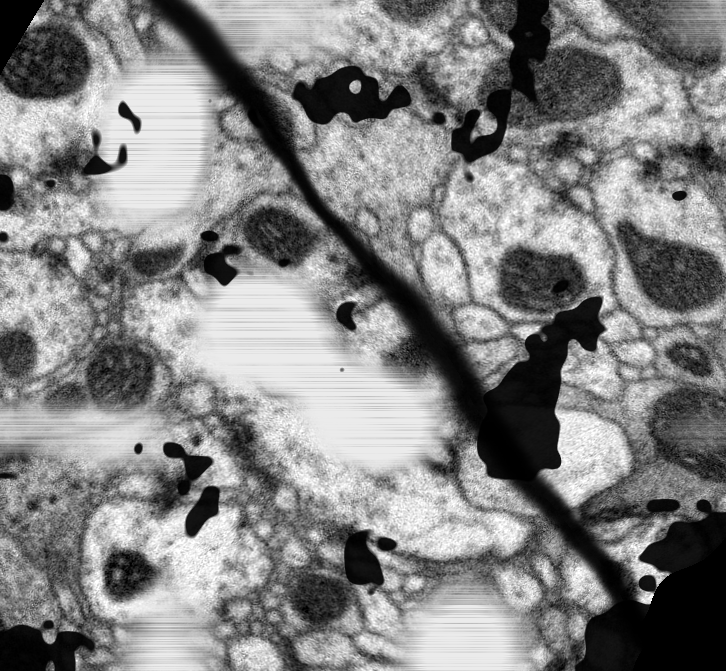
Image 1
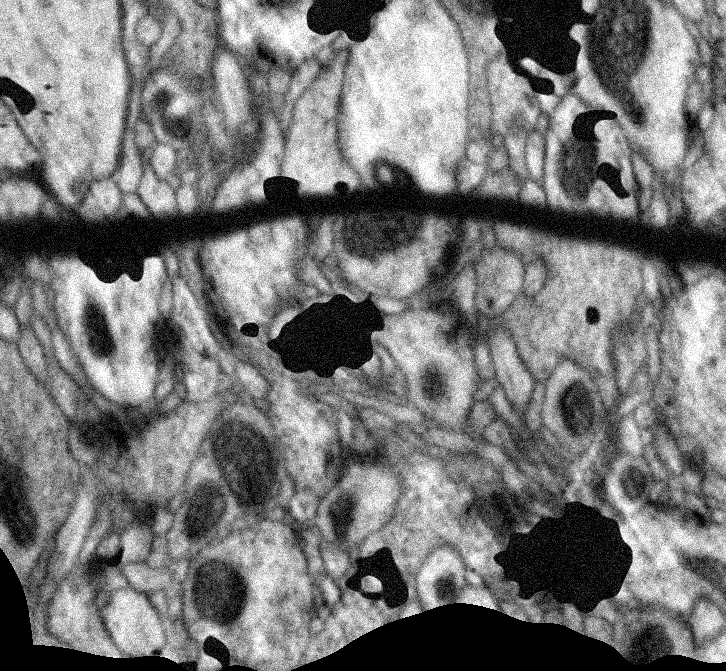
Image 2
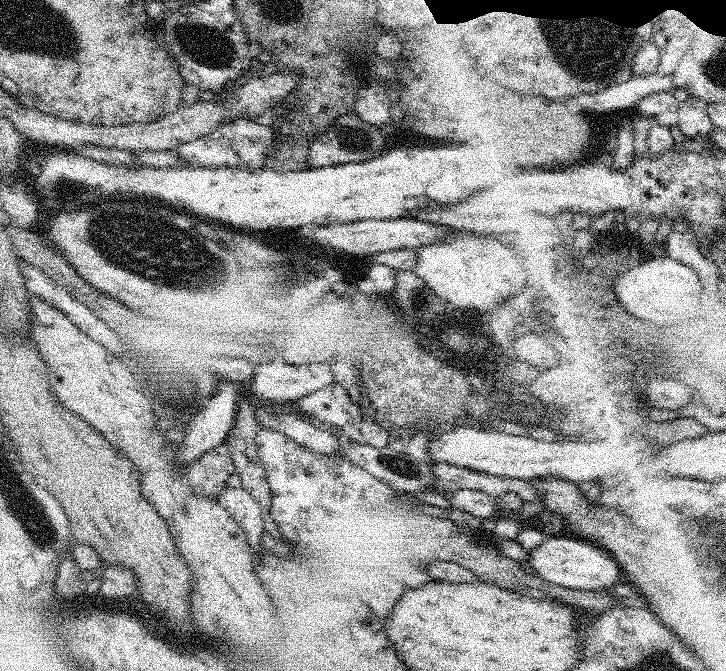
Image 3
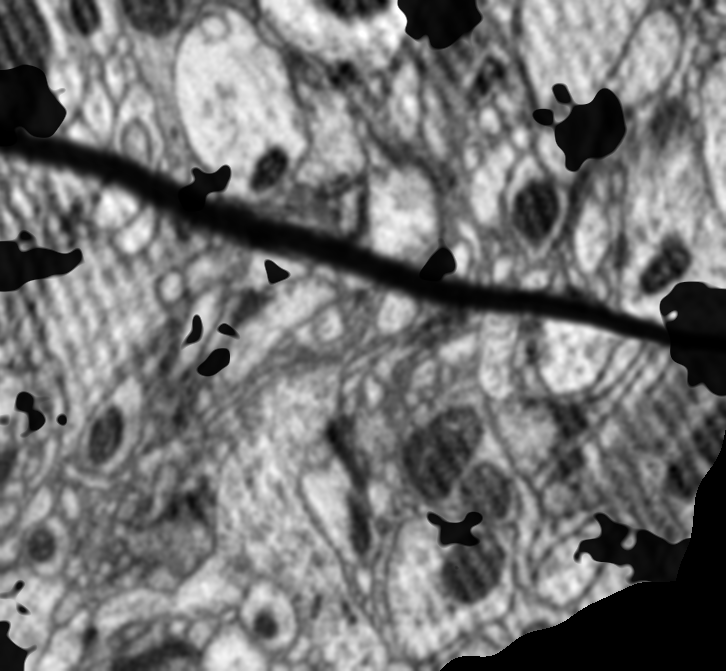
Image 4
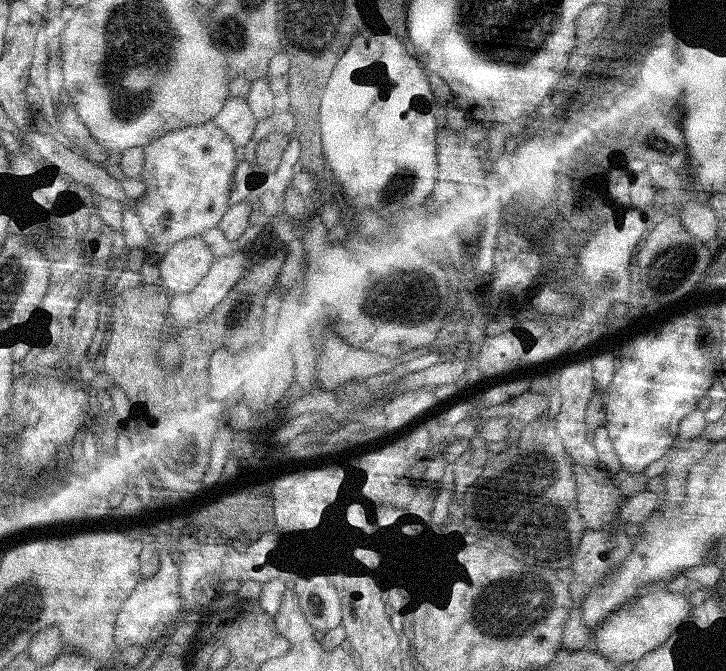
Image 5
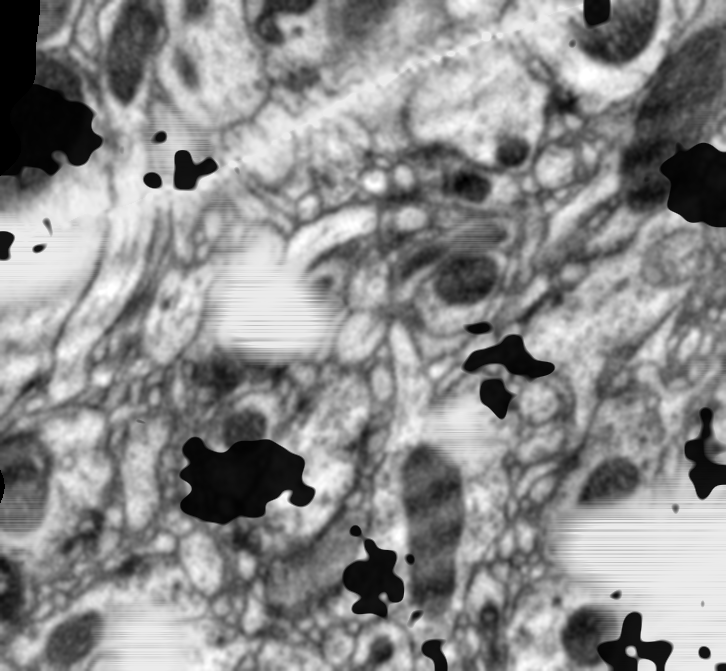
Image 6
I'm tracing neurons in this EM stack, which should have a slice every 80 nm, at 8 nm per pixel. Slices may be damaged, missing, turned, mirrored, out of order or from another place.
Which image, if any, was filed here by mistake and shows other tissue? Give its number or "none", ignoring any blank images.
3

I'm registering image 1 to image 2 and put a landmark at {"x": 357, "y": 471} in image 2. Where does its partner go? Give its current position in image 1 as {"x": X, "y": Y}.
{"x": 175, "y": 270}

